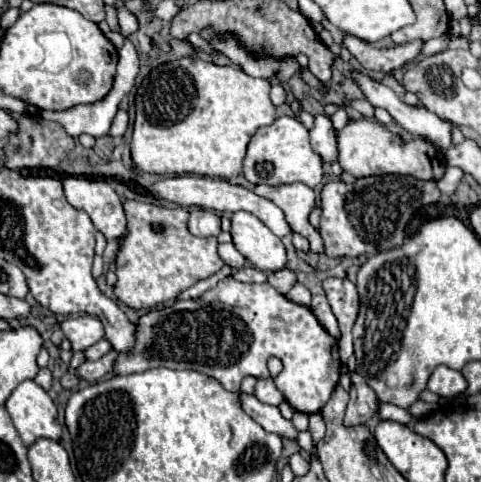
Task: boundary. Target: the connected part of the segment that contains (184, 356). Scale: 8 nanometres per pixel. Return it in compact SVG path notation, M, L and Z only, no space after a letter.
M226 277L218 281L218 285L210 291L206 291L198 299L188 301L176 301L170 307L164 307L160 311L150 311L144 317L140 317L136 325L136 345L130 353L120 353L118 361L114 365L116 375L128 375L128 373L140 373L148 371L152 367L168 367L168 369L194 369L198 373L204 373L208 377L218 379L224 389L238 393L240 381L246 375L252 375L256 379L268 377L266 361L268 357L280 357L284 363L282 373L274 379L278 391L282 391L288 405L300 413L312 415L320 411L340 377L340 357L338 357L338 343L334 337L328 335L328 331L318 323L314 313L298 303L292 303L284 295L280 295L270 283L262 285L246 285L238 283L232 277Z

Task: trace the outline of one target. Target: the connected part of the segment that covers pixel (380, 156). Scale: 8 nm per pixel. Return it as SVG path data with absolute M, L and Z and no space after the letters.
M358 119L348 123L344 129L336 131L338 139L338 163L342 171L352 173L354 177L370 177L370 175L412 175L416 179L432 179L438 181L446 169L444 155L424 139L414 139L402 145L384 125L372 119Z

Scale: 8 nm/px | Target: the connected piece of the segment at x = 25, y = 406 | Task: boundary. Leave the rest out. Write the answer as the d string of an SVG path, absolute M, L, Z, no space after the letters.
M24 381L14 389L6 401L6 411L10 413L12 423L26 447L34 445L38 439L60 441L62 429L58 423L56 405L34 381Z

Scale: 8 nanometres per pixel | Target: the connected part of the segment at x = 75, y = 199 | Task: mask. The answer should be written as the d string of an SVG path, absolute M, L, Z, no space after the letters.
M66 177L64 195L74 209L82 209L106 241L120 239L126 233L126 217L122 203L108 179Z

